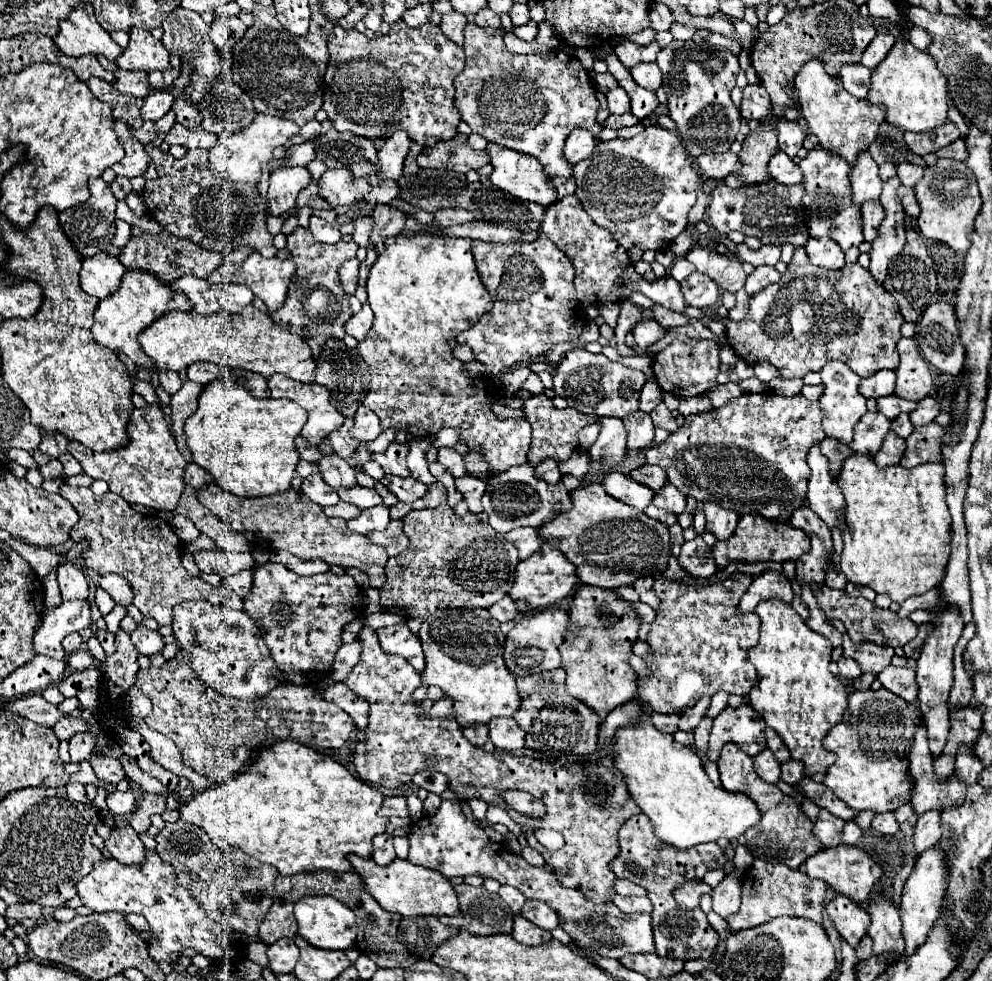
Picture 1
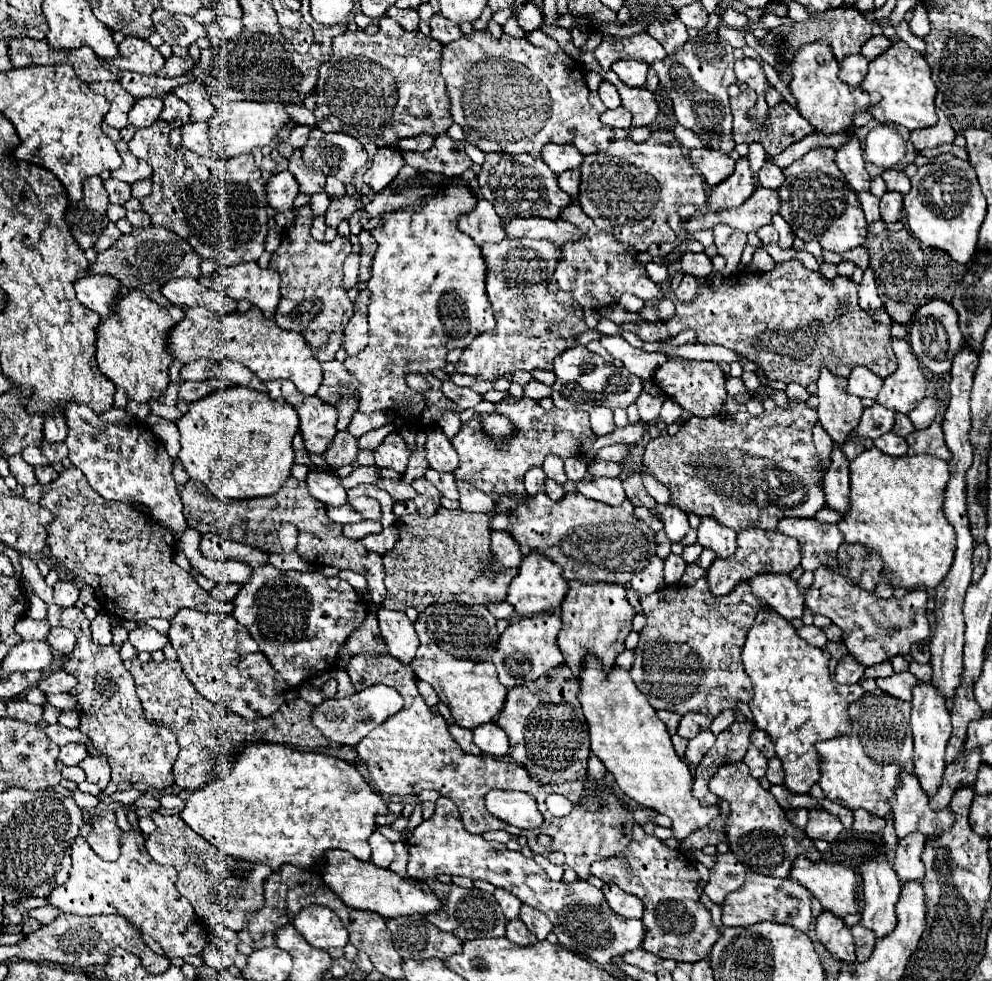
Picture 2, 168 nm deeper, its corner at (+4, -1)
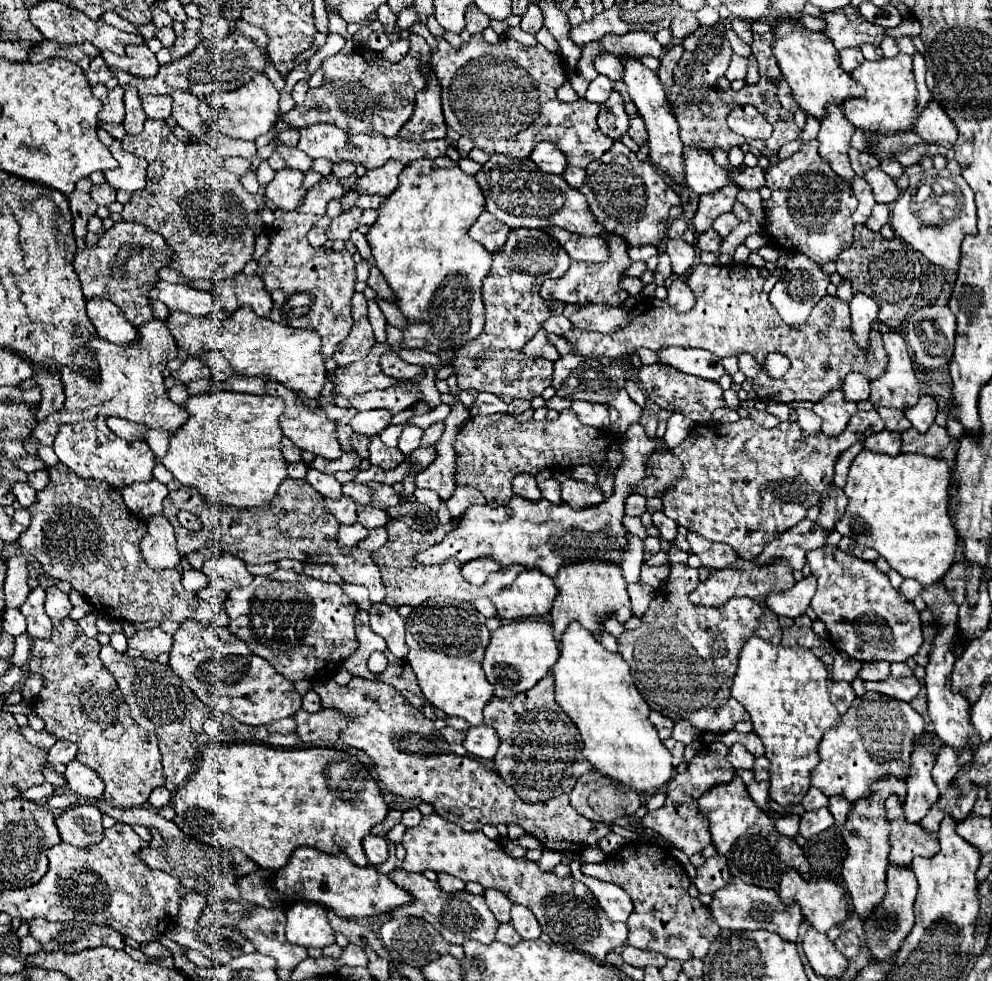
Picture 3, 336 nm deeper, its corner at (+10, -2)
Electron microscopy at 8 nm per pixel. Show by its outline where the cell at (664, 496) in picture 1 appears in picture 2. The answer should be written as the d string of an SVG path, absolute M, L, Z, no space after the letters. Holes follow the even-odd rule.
M662 506L662 522L664 522L664 530L672 542L680 542L684 538L684 534L690 530L688 516L686 516L686 512L678 510L678 506Z

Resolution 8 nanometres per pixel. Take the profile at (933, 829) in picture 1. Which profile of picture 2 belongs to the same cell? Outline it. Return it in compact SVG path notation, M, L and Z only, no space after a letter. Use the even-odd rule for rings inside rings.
M908 834L900 840L896 850L896 874L900 882L908 880L922 880L924 878L924 864L920 860L922 852L926 848L926 836L924 834Z

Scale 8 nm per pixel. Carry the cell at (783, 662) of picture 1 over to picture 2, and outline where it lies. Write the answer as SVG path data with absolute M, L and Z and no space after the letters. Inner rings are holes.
M770 608L758 612L742 650L744 670L754 686L750 710L756 728L768 732L774 740L776 756L786 774L784 786L796 794L806 794L820 780L822 758L814 744L850 730L848 702L836 692L836 684L828 672L828 660L830 654L826 650L810 646L798 636L790 620L774 614Z

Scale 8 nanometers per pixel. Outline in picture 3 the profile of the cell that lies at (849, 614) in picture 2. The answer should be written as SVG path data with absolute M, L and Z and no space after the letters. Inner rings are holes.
M838 547L808 551L806 563L810 565L812 575L818 579L812 609L816 611L818 619L826 623L830 641L838 651L858 659L860 663L894 663L916 655L922 643L920 615L916 607L890 585L888 577L880 573L874 563L848 555Z

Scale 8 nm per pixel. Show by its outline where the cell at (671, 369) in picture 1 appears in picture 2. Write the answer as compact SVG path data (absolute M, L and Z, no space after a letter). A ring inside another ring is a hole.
M668 358L652 378L662 392L678 402L684 410L690 410L694 416L710 416L718 414L722 410L722 404L726 402L726 388L724 388L724 372L716 362L700 362L700 360L684 360L684 358Z

